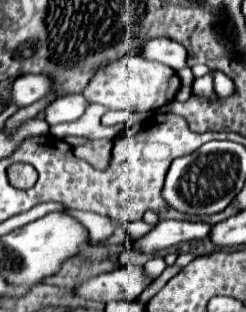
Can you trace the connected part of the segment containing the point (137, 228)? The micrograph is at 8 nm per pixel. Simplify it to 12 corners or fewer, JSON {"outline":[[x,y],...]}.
{"outline":[[146,221],[124,223],[122,231],[134,237],[144,237],[154,225]]}

